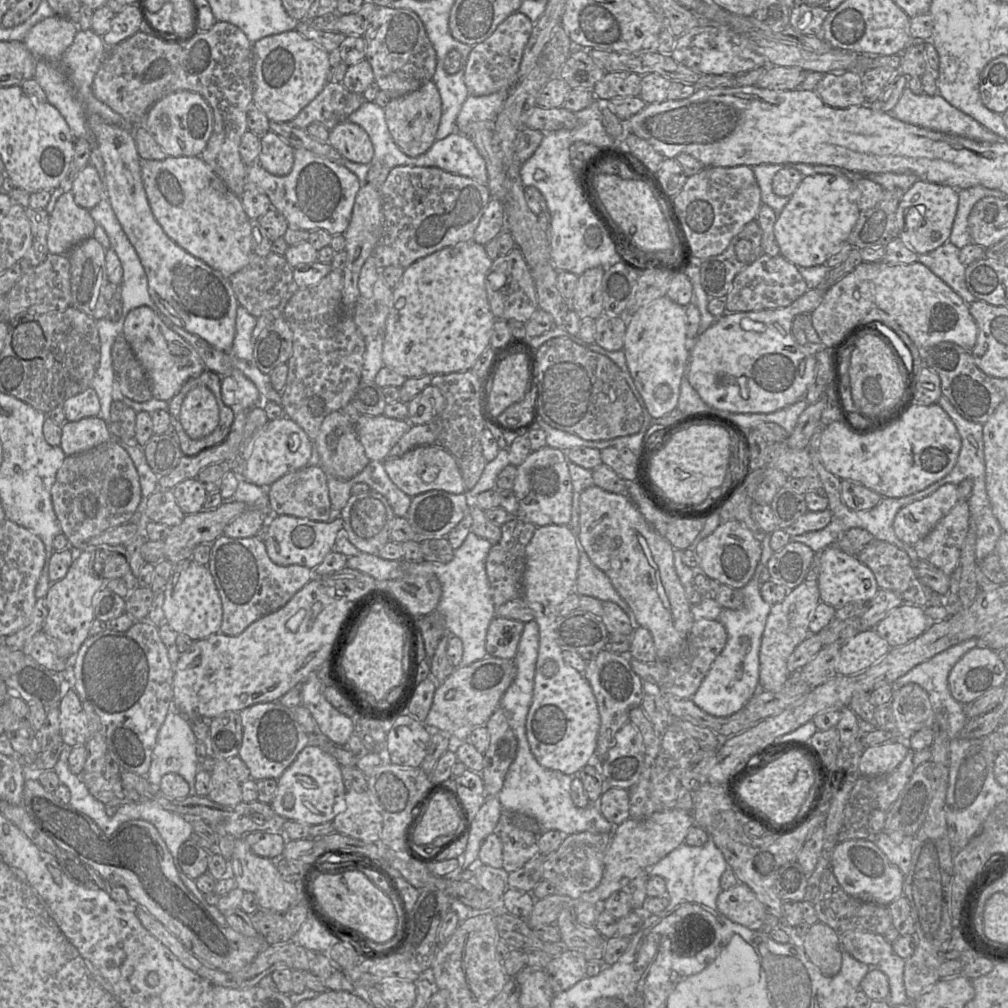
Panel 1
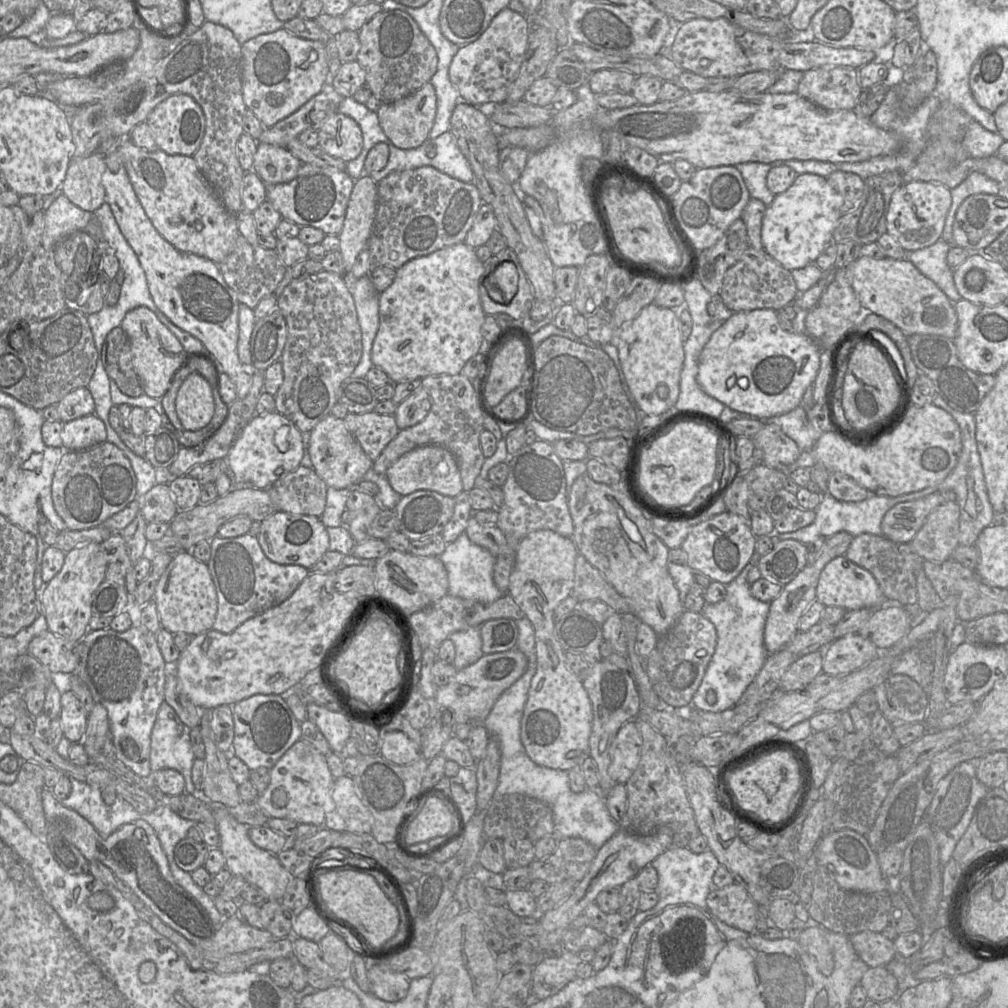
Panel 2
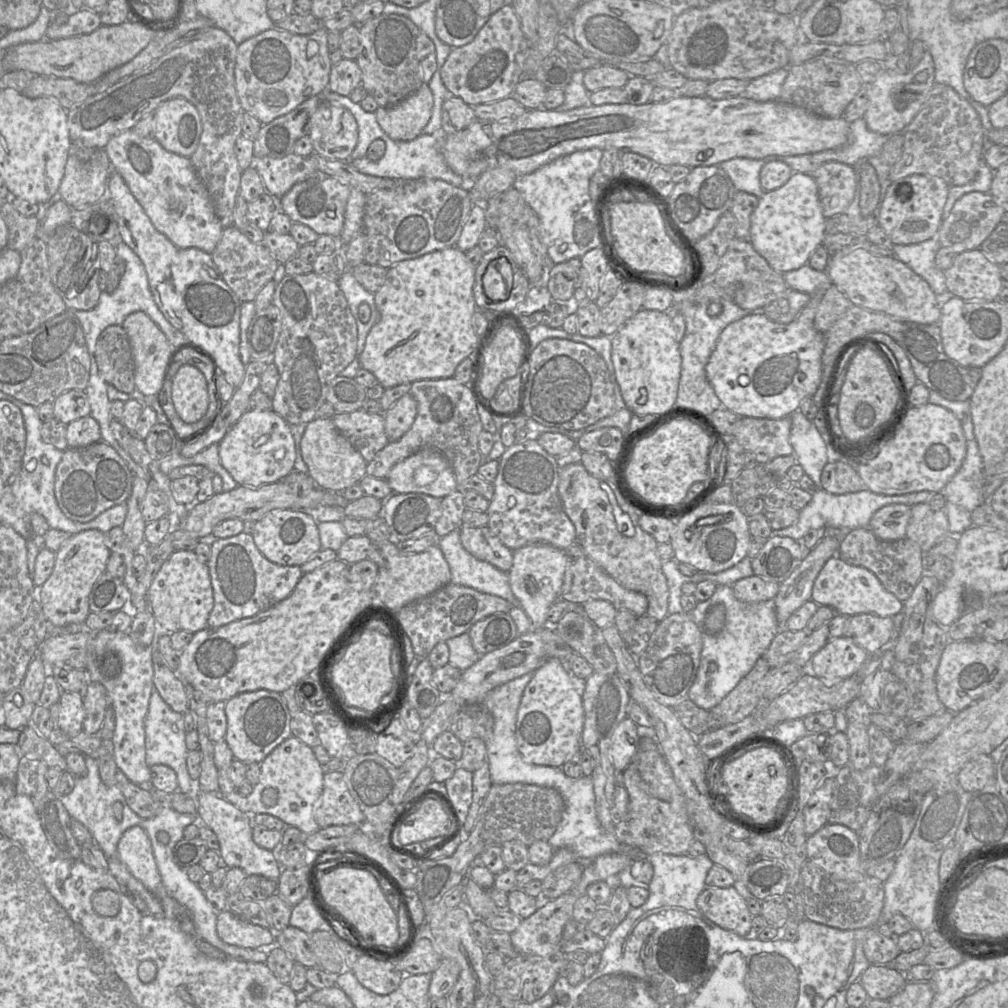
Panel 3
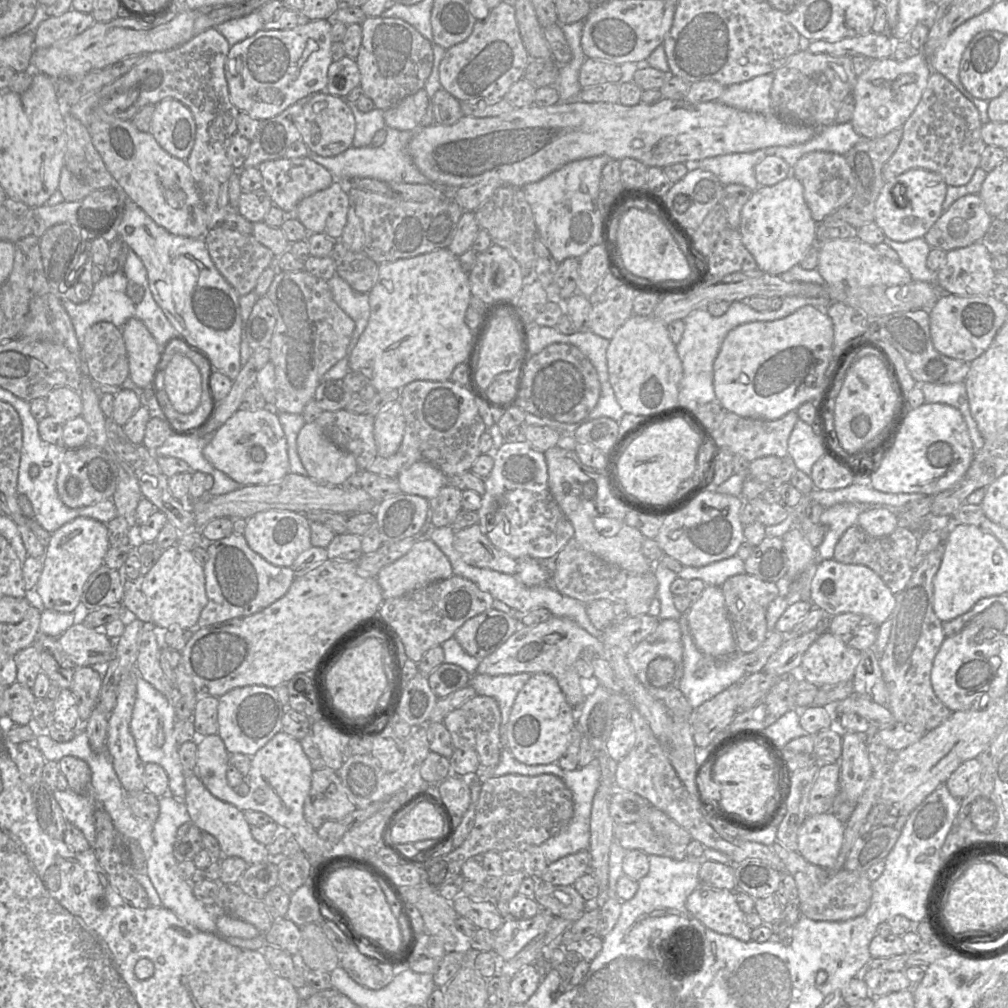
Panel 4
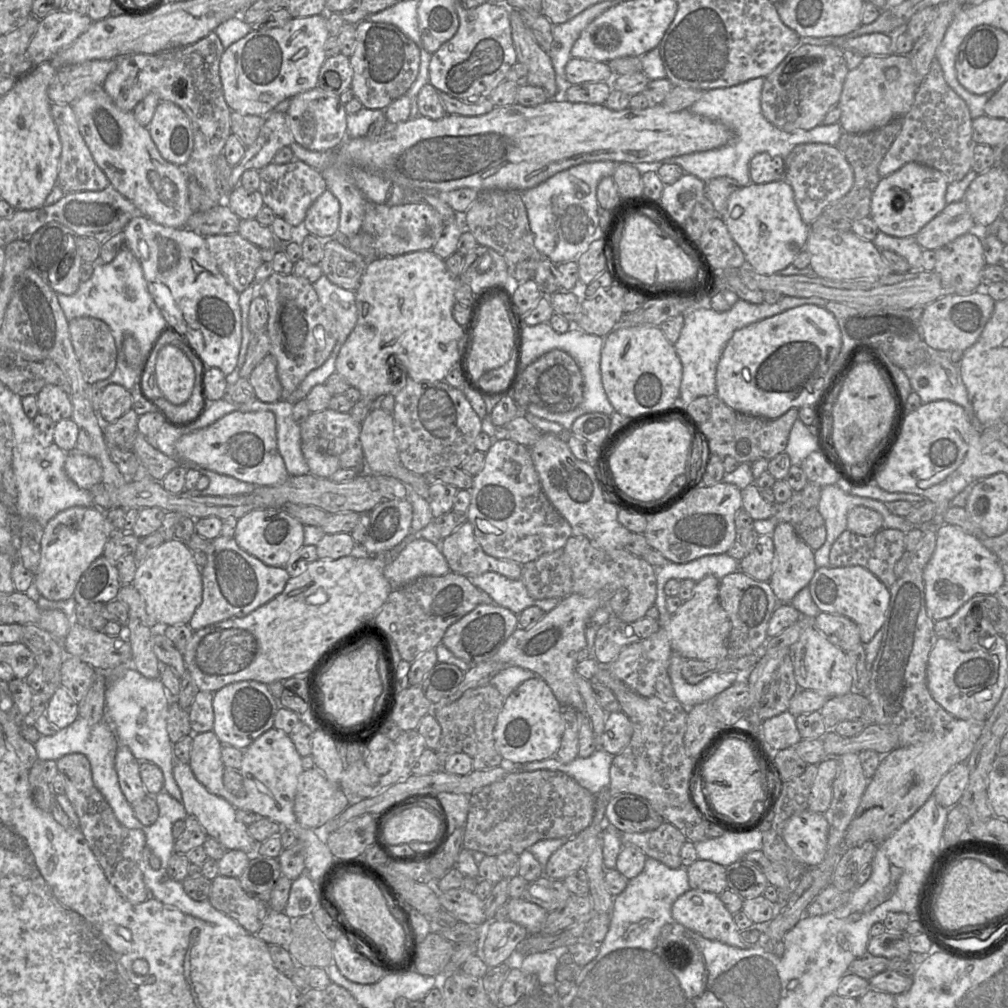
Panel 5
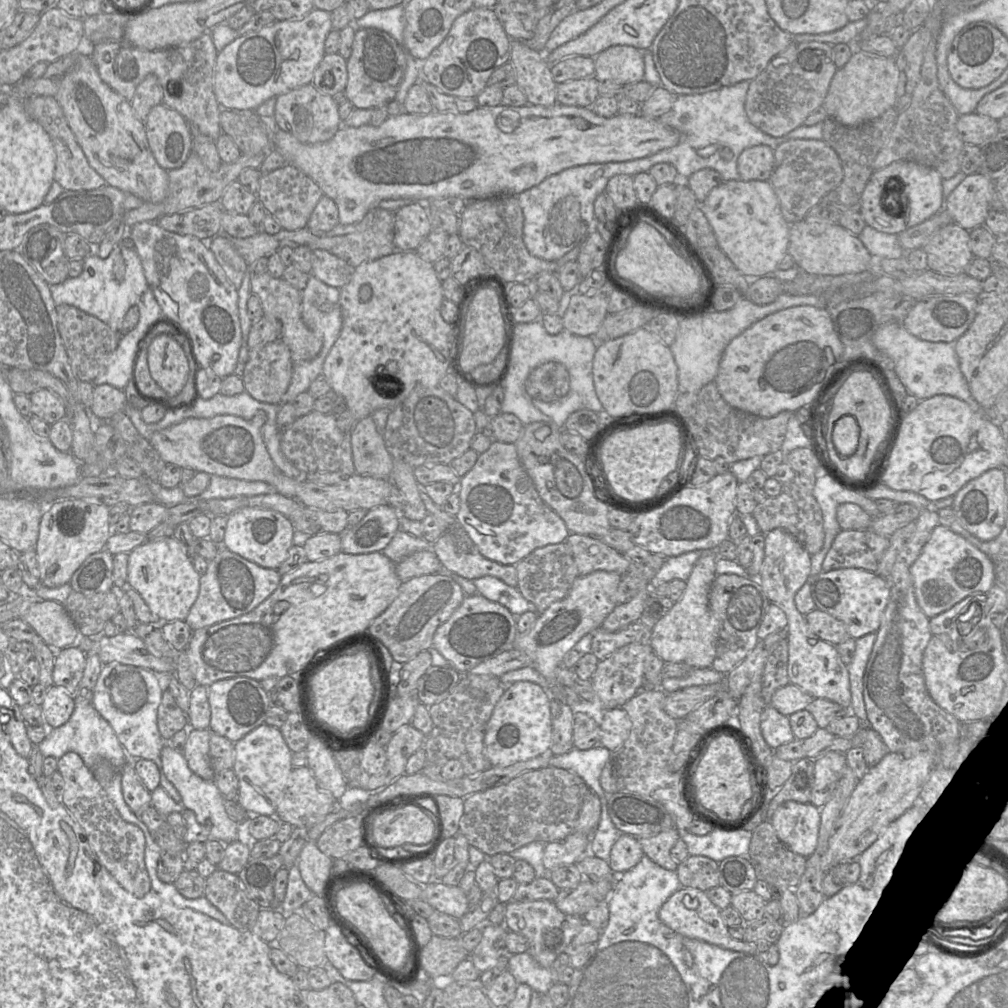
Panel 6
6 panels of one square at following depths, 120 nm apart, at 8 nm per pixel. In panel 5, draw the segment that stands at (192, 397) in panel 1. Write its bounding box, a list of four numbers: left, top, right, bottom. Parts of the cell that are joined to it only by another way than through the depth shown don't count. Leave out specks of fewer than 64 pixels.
[155,344,195,405]

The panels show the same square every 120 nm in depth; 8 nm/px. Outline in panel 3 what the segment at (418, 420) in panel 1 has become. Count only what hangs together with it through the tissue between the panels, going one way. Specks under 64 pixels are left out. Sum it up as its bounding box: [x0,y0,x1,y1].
[381,393,417,442]

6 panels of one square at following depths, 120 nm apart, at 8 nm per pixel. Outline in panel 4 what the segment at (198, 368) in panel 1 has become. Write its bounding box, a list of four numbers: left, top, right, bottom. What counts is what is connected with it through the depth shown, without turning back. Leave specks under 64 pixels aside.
[122,319,159,389]

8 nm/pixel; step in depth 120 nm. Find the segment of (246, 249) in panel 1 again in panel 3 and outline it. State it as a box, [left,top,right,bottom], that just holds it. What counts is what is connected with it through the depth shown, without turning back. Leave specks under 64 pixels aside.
[104,130,223,254]

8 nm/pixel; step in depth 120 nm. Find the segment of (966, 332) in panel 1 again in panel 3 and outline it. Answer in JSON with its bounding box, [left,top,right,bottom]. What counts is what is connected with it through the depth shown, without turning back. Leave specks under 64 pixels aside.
[826,246,941,324]

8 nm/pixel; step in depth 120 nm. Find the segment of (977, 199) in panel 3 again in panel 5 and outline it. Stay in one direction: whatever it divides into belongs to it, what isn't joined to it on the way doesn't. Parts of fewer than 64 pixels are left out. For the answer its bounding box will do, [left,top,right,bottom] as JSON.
[914,200,975,250]

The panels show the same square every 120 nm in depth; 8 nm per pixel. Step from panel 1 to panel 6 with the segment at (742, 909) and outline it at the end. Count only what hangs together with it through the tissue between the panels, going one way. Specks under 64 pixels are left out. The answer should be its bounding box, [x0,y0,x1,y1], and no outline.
[658,887,766,953]

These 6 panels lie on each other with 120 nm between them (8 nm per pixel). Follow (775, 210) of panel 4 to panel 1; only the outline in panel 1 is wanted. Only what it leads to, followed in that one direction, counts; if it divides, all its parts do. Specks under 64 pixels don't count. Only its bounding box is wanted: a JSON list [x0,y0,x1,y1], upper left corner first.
[774,176,860,267]

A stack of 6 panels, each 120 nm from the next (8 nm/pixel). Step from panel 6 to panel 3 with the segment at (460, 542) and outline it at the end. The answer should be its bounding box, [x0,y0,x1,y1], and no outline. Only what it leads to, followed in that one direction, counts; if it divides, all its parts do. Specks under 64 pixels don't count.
[460,526,513,572]

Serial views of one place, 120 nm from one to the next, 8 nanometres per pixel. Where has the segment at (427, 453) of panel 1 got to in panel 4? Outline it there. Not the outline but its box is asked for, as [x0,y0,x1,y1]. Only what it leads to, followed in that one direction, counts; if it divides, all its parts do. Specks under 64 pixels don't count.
[396,461,446,500]

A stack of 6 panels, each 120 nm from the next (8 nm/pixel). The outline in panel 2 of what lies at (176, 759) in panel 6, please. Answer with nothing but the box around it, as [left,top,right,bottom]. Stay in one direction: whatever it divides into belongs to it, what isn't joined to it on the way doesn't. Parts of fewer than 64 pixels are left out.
[209,803,291,900]

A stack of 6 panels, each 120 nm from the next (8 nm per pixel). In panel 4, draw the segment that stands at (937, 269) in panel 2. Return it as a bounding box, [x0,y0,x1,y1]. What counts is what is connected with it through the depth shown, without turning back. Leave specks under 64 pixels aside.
[884,237,937,284]

